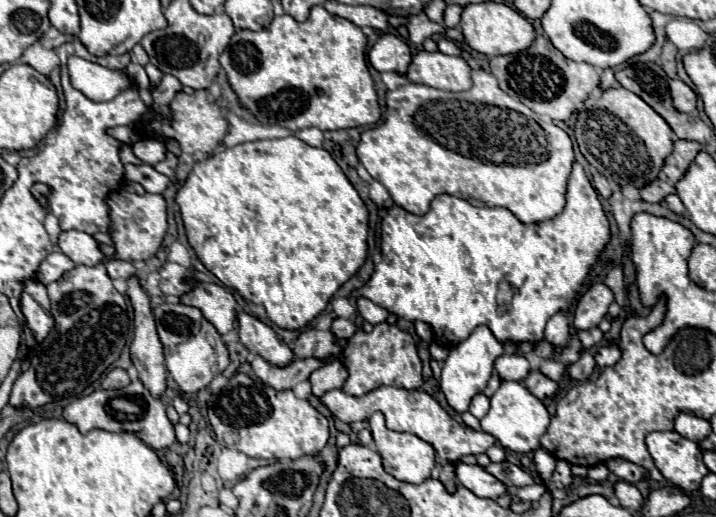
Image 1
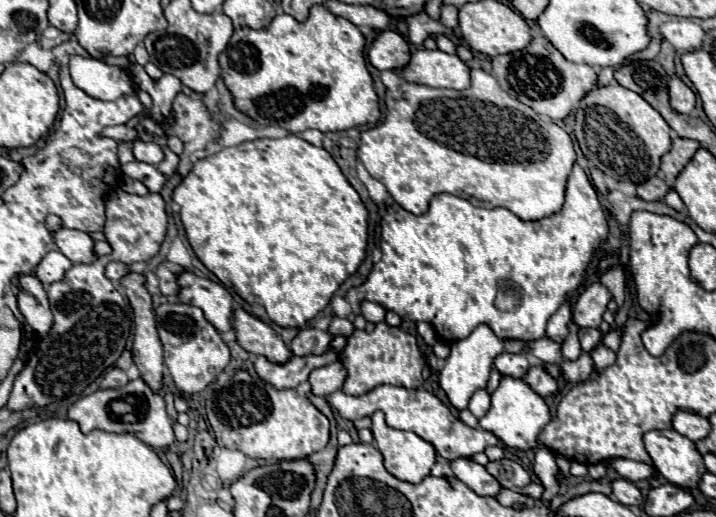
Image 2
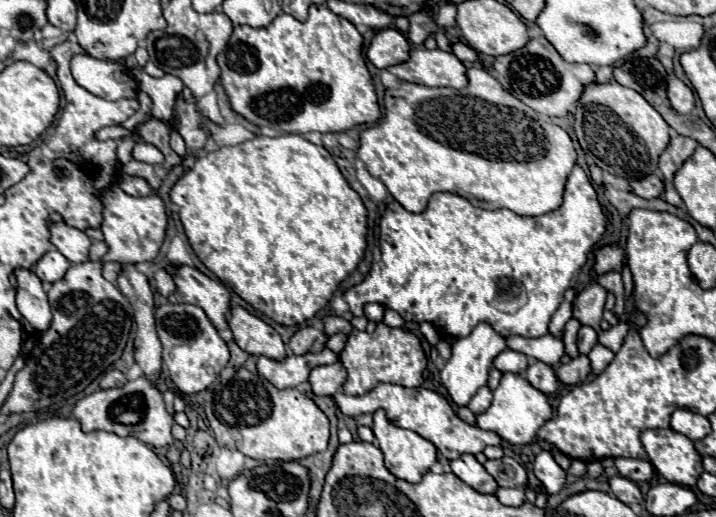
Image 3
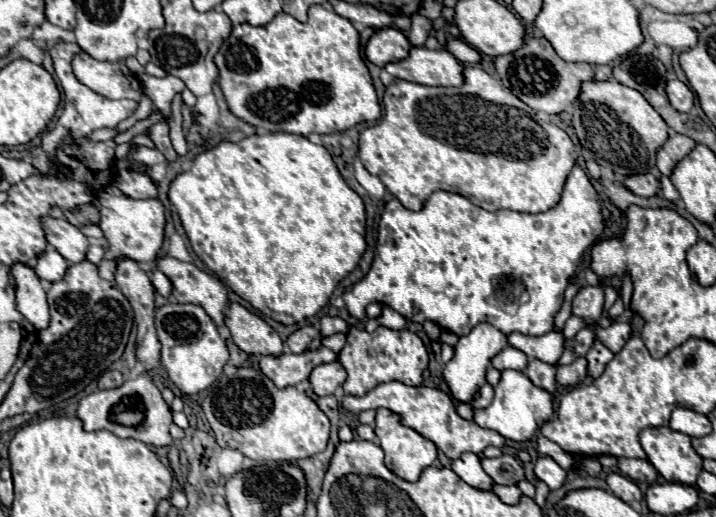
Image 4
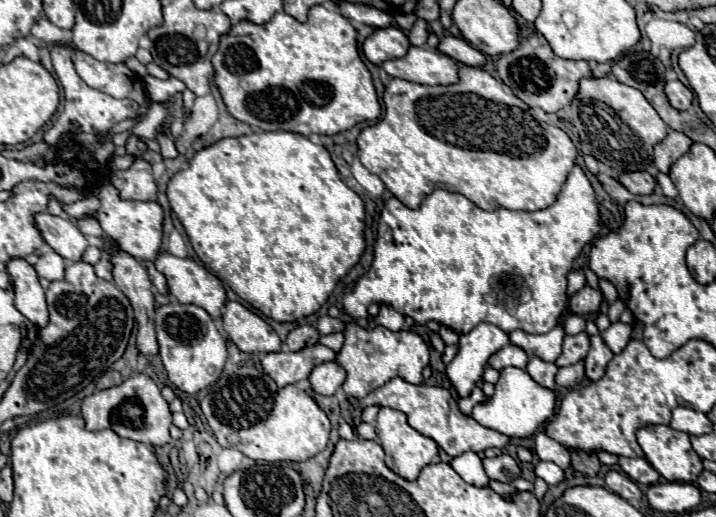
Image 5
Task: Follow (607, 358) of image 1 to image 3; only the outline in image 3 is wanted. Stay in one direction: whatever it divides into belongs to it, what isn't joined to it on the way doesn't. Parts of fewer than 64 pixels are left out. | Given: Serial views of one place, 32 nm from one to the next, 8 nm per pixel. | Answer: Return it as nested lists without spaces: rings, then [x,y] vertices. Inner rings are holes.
[[[600,342],[590,350],[590,354],[588,354],[588,358],[590,358],[590,368],[592,368],[592,374],[594,376],[598,376],[610,362],[612,362],[612,358],[614,358],[614,352],[612,350],[608,350],[606,346],[602,346]]]

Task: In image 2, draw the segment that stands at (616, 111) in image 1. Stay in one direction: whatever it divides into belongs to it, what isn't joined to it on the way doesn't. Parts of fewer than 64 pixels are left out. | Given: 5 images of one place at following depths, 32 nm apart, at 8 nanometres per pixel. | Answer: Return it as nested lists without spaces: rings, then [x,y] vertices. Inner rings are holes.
[[[608,84],[598,86],[580,100],[576,110],[576,140],[584,156],[600,168],[604,174],[626,180],[626,182],[644,182],[654,176],[660,168],[660,156],[670,150],[670,126],[664,118],[636,92],[620,86]]]

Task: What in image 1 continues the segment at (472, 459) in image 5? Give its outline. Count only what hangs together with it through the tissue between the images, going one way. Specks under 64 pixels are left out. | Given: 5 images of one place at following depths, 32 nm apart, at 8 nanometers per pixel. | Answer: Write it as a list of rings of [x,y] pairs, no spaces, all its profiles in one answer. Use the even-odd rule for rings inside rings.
[[[462,460],[454,462],[456,468],[456,478],[460,484],[464,484],[468,490],[472,490],[480,498],[498,498],[504,494],[508,488],[496,480],[492,474],[488,474],[482,466],[478,464],[466,464]]]

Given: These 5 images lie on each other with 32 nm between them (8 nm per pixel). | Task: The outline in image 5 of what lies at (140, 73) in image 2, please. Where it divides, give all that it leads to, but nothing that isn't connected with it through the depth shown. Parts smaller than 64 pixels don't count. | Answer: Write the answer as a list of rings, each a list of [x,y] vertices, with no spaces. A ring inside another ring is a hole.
[[[146,76],[144,78],[144,84],[146,84],[146,92],[150,96],[150,100],[154,102],[164,102],[168,98],[172,98],[176,92],[182,92],[186,86],[176,80],[176,78],[168,78],[168,80],[158,80],[154,76]]]

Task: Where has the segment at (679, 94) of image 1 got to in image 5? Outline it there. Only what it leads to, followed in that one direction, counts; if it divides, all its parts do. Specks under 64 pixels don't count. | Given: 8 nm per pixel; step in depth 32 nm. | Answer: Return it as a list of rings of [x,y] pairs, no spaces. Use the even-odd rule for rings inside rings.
[[[672,80],[664,84],[664,94],[668,98],[668,102],[676,108],[676,110],[688,110],[692,106],[692,92],[690,88],[686,88],[680,80]]]

